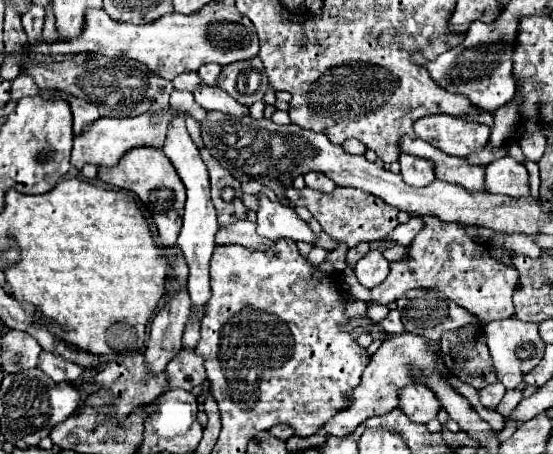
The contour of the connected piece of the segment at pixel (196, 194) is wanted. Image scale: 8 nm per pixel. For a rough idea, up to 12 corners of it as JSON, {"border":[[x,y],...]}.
{"border":[[184,119],[170,121],[166,157],[186,185],[178,235],[188,293],[202,317],[218,231],[210,181]]}

